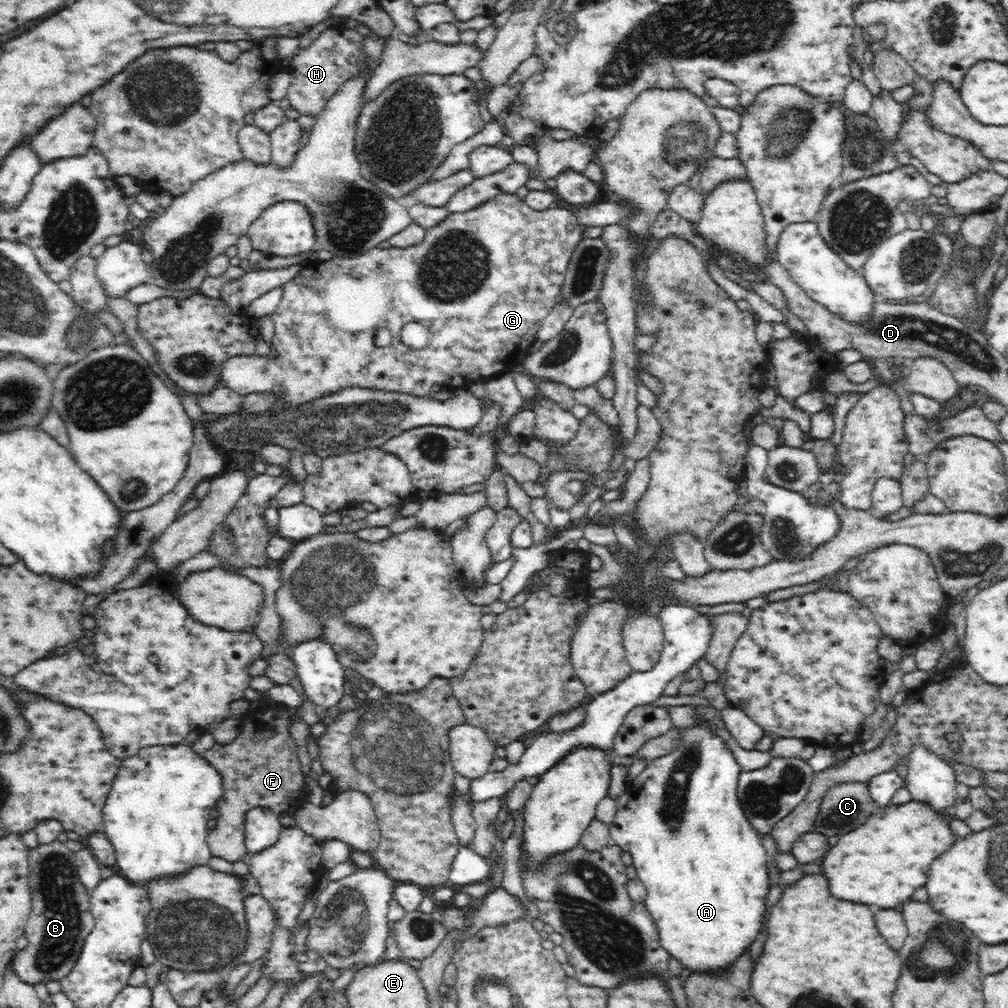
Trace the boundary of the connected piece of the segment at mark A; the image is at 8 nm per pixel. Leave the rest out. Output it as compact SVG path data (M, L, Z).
M684 728L678 730L682 736L681 745L672 753L647 762L646 768L636 778L630 780L624 794L616 800L616 814L611 822L608 833L616 845L632 857L632 865L636 876L645 886L646 894L642 906L648 909L652 922L658 929L660 944L668 951L670 958L675 958L684 969L692 973L706 973L708 970L726 970L737 961L746 949L756 940L762 930L766 908L766 894L770 888L769 876L770 859L767 850L762 845L761 836L752 827L751 821L744 816L743 805L738 796L739 774L742 768L736 763L734 754L727 748L727 742L722 737L712 736L704 728Z

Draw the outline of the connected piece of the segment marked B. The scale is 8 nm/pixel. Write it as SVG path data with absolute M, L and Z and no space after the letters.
M58 839L29 850L28 882L31 888L31 915L23 936L28 945L13 958L13 971L26 983L48 984L62 980L76 964L85 938L95 927L90 912L90 892L80 883L75 852Z

